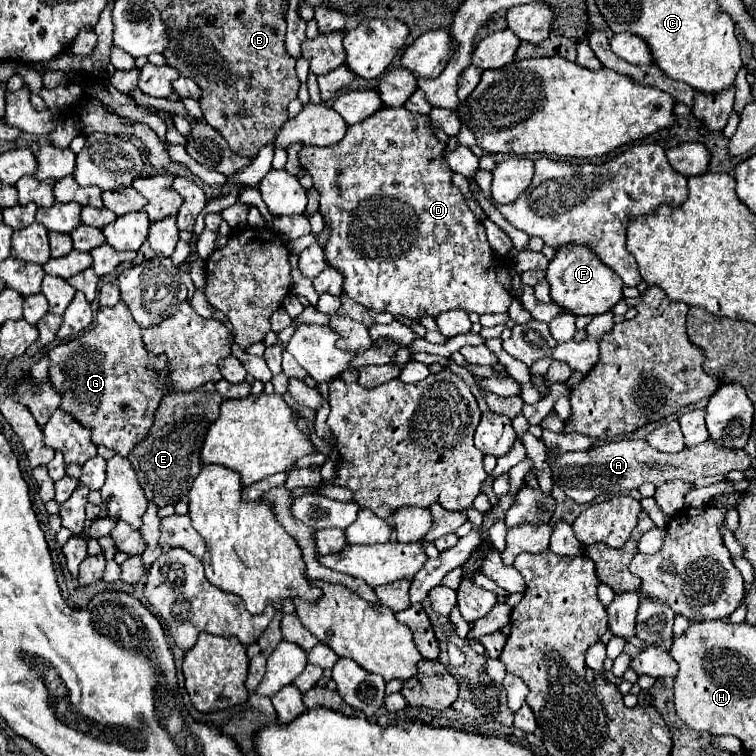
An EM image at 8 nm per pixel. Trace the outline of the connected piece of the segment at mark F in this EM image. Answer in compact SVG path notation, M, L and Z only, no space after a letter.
M566 245L564 249L556 249L556 255L546 269L546 281L550 283L554 303L574 315L600 315L610 311L622 299L624 287L620 277L616 277L616 273L588 249L588 245Z

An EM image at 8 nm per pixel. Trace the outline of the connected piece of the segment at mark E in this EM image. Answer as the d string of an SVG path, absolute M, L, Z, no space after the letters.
M210 381L192 393L170 393L162 399L150 435L130 451L128 461L132 463L140 487L146 493L146 499L164 507L168 503L178 503L186 497L192 487L192 481L200 473L200 449L204 445L204 437L208 427L216 421L222 405L220 393L216 393L216 385Z

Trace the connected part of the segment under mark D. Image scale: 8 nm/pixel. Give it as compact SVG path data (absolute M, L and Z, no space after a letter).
M382 107L380 111L376 111L372 117L364 119L362 123L348 127L346 137L340 143L326 145L326 147L304 145L300 151L300 163L310 173L312 181L314 181L314 189L320 191L320 213L332 227L330 241L324 247L324 255L344 275L344 285L342 285L344 293L350 299L354 299L356 303L360 303L376 313L392 313L394 317L400 315L400 317L406 317L412 321L420 321L424 317L436 319L440 313L450 311L450 309L464 309L464 311L470 311L470 313L474 311L474 313L482 315L482 313L506 313L510 307L512 295L506 291L506 287L502 283L498 283L498 269L508 267L510 259L496 255L496 251L490 247L490 243L486 239L486 229L484 229L482 221L468 207L464 193L456 185L452 185L450 167L446 161L442 161L445 148L446 143L436 139L436 135L432 133L428 115L416 115L416 113L408 111L406 107L398 107L398 109Z

